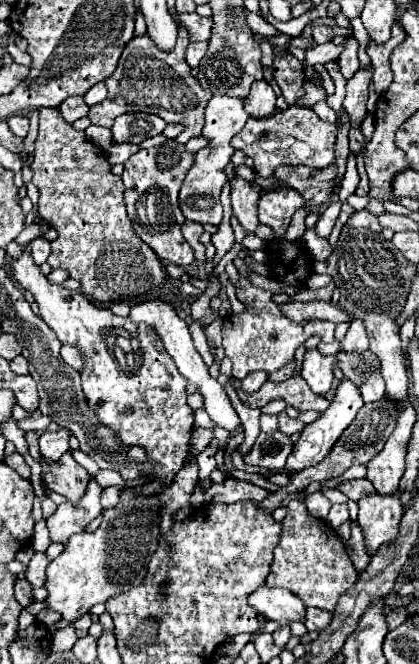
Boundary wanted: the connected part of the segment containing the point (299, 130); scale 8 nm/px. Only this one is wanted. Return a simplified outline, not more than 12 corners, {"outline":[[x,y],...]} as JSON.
{"outline":[[302,106],[248,118],[232,138],[268,178],[330,166],[338,128]]}

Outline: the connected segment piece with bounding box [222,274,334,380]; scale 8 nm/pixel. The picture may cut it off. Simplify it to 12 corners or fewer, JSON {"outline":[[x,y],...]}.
{"outline":[[240,274],[238,298],[254,312],[228,314],[222,346],[244,380],[294,360],[310,336],[334,342],[334,324],[290,322],[272,292]]}

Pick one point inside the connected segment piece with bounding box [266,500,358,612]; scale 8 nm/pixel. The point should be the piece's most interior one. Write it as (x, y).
(310, 561)

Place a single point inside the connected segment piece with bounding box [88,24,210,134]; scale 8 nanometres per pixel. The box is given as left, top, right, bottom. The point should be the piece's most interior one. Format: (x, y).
(148, 79)

